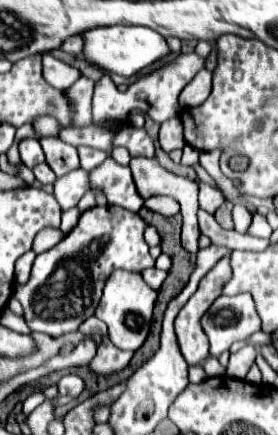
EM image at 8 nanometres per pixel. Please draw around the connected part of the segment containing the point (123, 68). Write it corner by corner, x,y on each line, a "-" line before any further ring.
110,25
110,27
94,27
90,31
80,33
84,47
82,53
88,63
106,69
110,73
118,73
124,77
130,77
146,67
150,67
154,61
162,59
164,55
170,53
168,43
162,35
148,27
124,27
124,25

